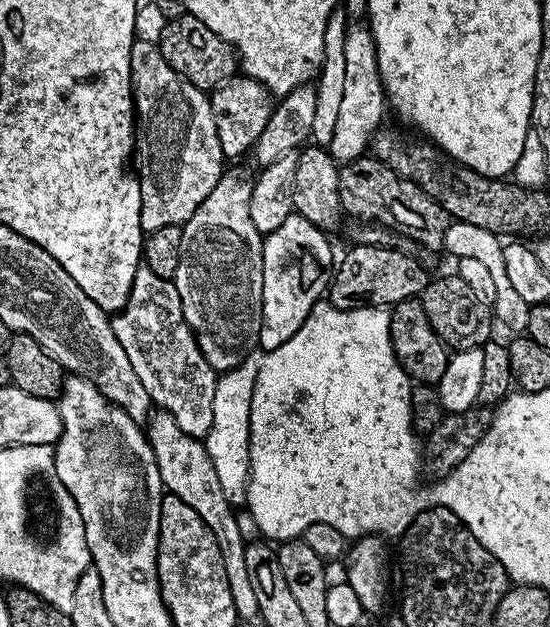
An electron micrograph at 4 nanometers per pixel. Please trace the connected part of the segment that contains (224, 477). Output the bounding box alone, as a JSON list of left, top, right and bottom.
[204,351,262,506]

